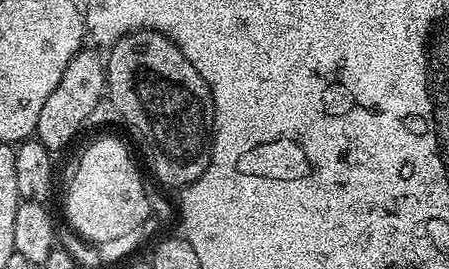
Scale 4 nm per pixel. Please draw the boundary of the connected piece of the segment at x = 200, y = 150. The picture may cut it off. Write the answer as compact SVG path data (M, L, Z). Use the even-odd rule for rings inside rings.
M142 28L139 32L130 32L126 36L120 37L115 44L109 49L109 56L105 59L106 66L106 86L108 89L109 99L112 101L113 107L118 110L119 114L122 115L122 120L126 123L126 128L128 131L134 135L134 140L138 143L137 151L140 153L142 151L141 159L144 161L146 159L145 167L148 169L150 167L150 172L159 180L162 184L167 184L170 188L175 188L175 190L181 190L186 187L187 184L196 182L196 178L200 178L200 174L204 174L204 170L208 166L210 161L210 145L212 143L211 133L208 131L208 124L202 121L202 112L200 109L194 105L194 100L186 92L177 92L174 88L199 88L200 90L206 88L206 83L204 78L200 74L200 70L196 70L196 66L192 66L192 62L188 62L188 58L181 52L178 47L174 44L173 40L170 40L163 34L163 32L155 32L153 28Z

